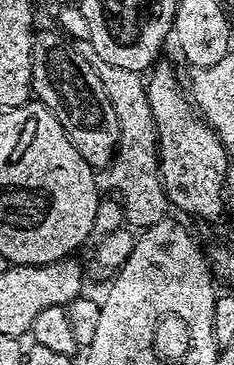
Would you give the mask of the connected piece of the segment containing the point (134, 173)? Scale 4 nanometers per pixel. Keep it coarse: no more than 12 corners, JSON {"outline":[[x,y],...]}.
{"outline":[[89,39],[74,46],[119,117],[96,190],[119,195],[124,221],[168,217],[158,130],[142,71],[116,67]]}

